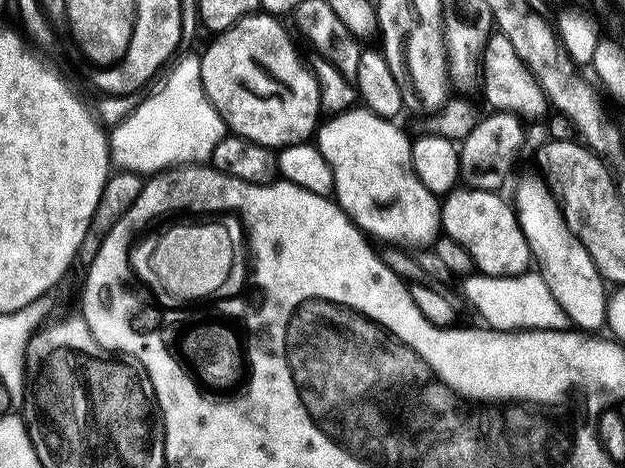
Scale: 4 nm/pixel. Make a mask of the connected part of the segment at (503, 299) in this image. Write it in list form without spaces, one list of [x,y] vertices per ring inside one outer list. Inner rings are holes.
[[[539,272],[519,273],[516,277],[486,277],[468,275],[463,278],[464,291],[473,307],[480,312],[485,326],[490,329],[567,329],[570,322],[562,303],[550,295],[550,287]]]

